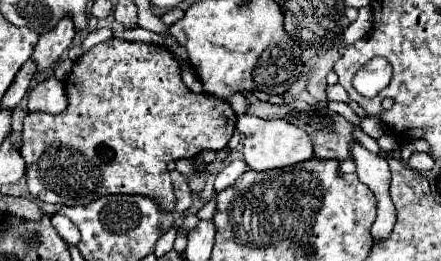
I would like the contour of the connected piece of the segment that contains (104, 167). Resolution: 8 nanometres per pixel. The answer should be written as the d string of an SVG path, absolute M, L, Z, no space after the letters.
M110 38L106 42L100 42L92 50L84 52L72 66L68 78L66 78L66 100L68 108L62 114L46 114L46 112L30 112L24 118L24 130L22 130L22 148L20 154L26 160L26 180L28 180L28 190L34 198L50 204L62 204L62 206L78 206L78 204L90 204L92 200L104 196L104 194L140 194L152 198L162 212L172 212L176 208L176 196L174 188L170 182L170 170L168 164L180 158L194 158L204 150L222 150L226 148L228 140L234 134L236 128L236 114L232 112L230 104L222 98L216 98L212 94L194 94L192 90L186 88L186 84L180 78L180 62L172 56L172 52L164 46L158 44L144 44L144 42L128 42L120 38Z

